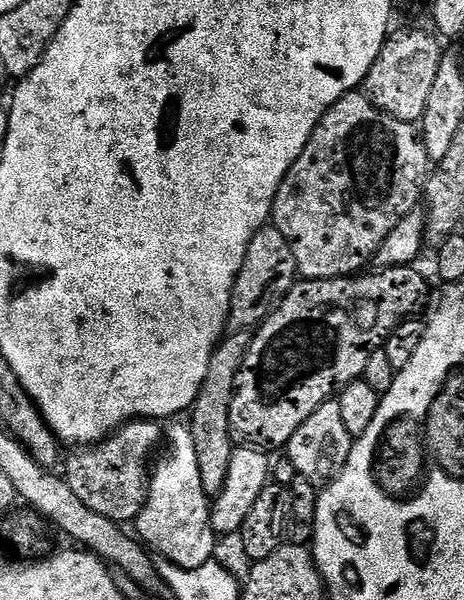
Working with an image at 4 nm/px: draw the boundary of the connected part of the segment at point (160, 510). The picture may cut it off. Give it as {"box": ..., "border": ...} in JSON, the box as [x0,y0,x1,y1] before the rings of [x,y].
{"box":[133,421,217,570],"border":[[[183,421],[172,422],[172,427],[166,428],[165,450],[154,460],[147,485],[147,500],[133,527],[136,527],[134,530],[138,538],[152,552],[179,568],[191,570],[213,559],[217,536],[211,527],[212,500],[197,465],[197,445],[193,445],[190,426],[186,422],[179,422]]]}

